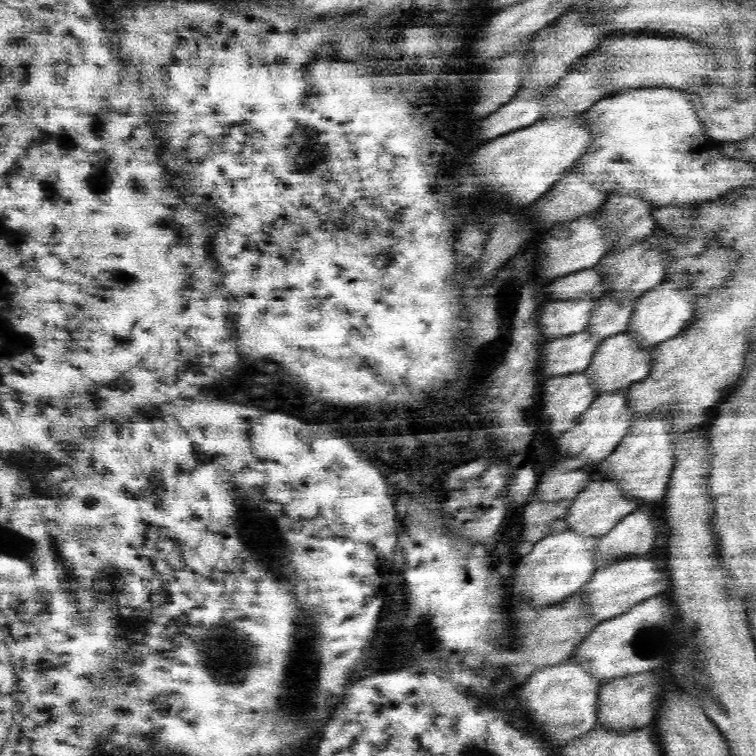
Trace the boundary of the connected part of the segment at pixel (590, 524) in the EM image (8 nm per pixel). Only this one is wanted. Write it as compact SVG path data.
M590 482L571 501L566 510L566 524L570 530L585 537L601 537L608 534L627 514L640 509L640 502L628 496L610 496L604 488L606 482Z

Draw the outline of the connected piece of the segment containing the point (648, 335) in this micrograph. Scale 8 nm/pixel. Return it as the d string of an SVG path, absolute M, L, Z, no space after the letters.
M660 284L654 290L646 292L638 302L634 304L634 313L625 330L632 341L644 348L652 348L658 343L677 337L692 322L694 314L694 296L686 290L680 290L676 284Z

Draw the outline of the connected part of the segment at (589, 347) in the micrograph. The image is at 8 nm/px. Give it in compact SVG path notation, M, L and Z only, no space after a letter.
M586 331L547 341L541 355L544 376L561 377L584 372L601 341Z

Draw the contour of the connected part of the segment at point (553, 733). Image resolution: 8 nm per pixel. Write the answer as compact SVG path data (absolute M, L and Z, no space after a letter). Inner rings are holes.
M570 659L534 672L518 690L518 706L522 706L538 726L546 726L546 734L554 738L554 744L566 744L596 728L596 704L602 684Z

